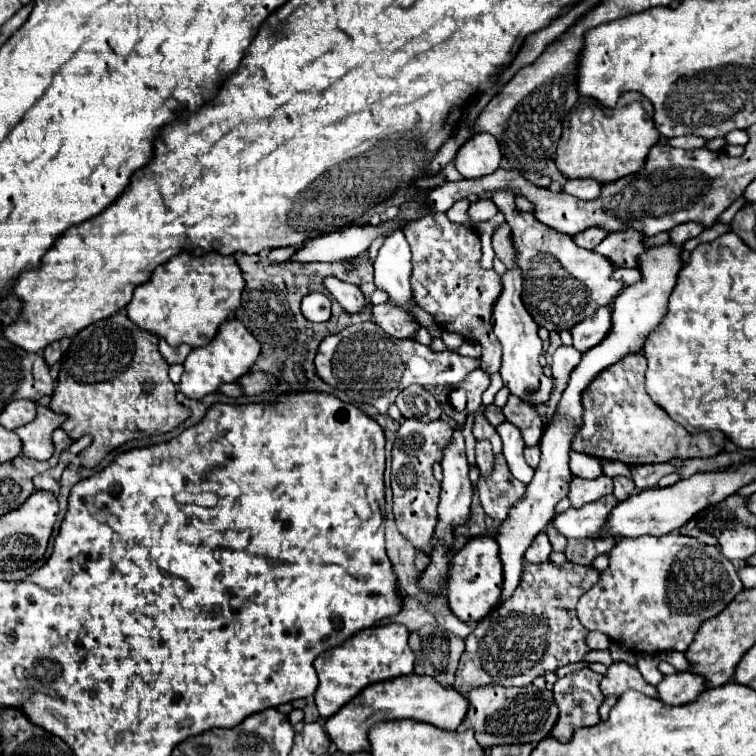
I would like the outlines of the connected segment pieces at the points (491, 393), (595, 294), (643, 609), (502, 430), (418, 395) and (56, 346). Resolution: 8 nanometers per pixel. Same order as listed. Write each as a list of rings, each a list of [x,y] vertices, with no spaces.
[[[494,374],[494,376],[492,376],[492,380],[494,380],[494,382],[492,382],[492,384],[488,386],[488,390],[484,392],[484,402],[482,402],[484,406],[492,404],[492,400],[494,400],[494,396],[496,396],[496,392],[498,392],[498,390],[504,386],[504,384],[502,384],[502,378],[500,378],[500,374]]]
[[[510,190],[492,194],[494,204],[504,212],[506,222],[512,228],[518,248],[518,264],[524,272],[522,300],[526,310],[534,316],[538,326],[548,330],[570,330],[578,322],[596,314],[598,308],[608,306],[626,288],[624,282],[614,280],[610,274],[616,270],[610,258],[580,248],[572,236],[560,234],[554,228],[538,222],[532,214],[514,208],[515,195]]]
[[[676,532],[660,538],[620,538],[608,554],[610,566],[602,572],[602,578],[580,598],[576,612],[584,628],[604,632],[610,640],[624,644],[636,654],[658,654],[664,650],[686,652],[702,622],[718,616],[734,600],[734,596],[744,590],[734,564],[720,552],[718,546],[700,544],[696,538]]]
[[[502,422],[496,426],[496,432],[502,438],[504,444],[504,458],[508,462],[510,472],[514,474],[514,478],[518,478],[520,482],[528,484],[534,476],[534,470],[526,464],[524,460],[524,442],[522,442],[522,432],[510,424],[510,422]]]
[[[412,384],[398,394],[396,406],[400,408],[404,418],[416,418],[420,422],[438,420],[442,414],[442,406],[436,400],[434,392],[418,384]]]
[[[52,342],[52,344],[48,344],[48,346],[44,348],[42,356],[46,358],[46,362],[48,362],[50,366],[52,366],[54,362],[58,362],[58,360],[60,360],[60,356],[62,356],[62,350],[60,350],[60,342]]]

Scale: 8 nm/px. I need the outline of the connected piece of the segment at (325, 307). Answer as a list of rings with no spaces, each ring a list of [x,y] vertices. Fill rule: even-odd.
[[[308,294],[302,300],[302,314],[306,320],[326,322],[330,318],[330,298],[322,294]]]

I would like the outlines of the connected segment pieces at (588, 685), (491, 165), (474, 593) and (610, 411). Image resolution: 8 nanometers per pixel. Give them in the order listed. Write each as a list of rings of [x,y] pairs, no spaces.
[[[582,668],[582,670],[576,670],[564,678],[560,678],[556,684],[554,684],[554,700],[560,708],[560,716],[550,732],[550,736],[554,736],[556,740],[560,742],[568,742],[572,738],[572,728],[584,728],[584,726],[594,726],[600,722],[600,714],[598,714],[598,708],[600,704],[604,702],[604,696],[600,692],[600,680],[602,680],[602,674],[590,670],[590,668]]]
[[[478,132],[460,146],[454,164],[464,178],[478,178],[492,174],[498,168],[500,158],[502,152],[498,142],[490,134]]]
[[[476,536],[464,548],[454,554],[454,562],[450,568],[450,582],[448,582],[448,604],[450,610],[468,626],[476,626],[482,618],[486,618],[498,604],[502,596],[502,560],[500,548],[494,538]]]
[[[630,354],[622,362],[602,370],[588,386],[584,400],[584,426],[572,442],[572,450],[596,456],[600,460],[620,460],[628,466],[670,462],[672,458],[710,458],[720,454],[726,436],[722,432],[686,432],[678,422],[670,420],[662,406],[654,404],[644,388],[646,358]]]

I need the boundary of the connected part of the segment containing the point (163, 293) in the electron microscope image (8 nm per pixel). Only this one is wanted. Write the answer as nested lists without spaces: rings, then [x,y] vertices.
[[[184,250],[184,252],[176,254],[174,258],[170,258],[164,266],[158,266],[158,270],[154,270],[152,278],[134,290],[134,298],[132,298],[130,306],[126,306],[126,312],[130,308],[128,316],[132,322],[142,326],[142,330],[150,330],[150,332],[162,336],[166,342],[170,342],[170,346],[188,344],[192,348],[198,348],[198,346],[210,344],[214,340],[220,324],[234,316],[236,308],[240,306],[242,288],[244,288],[242,270],[232,256],[222,256],[214,250],[208,254],[196,256],[188,250]]]

